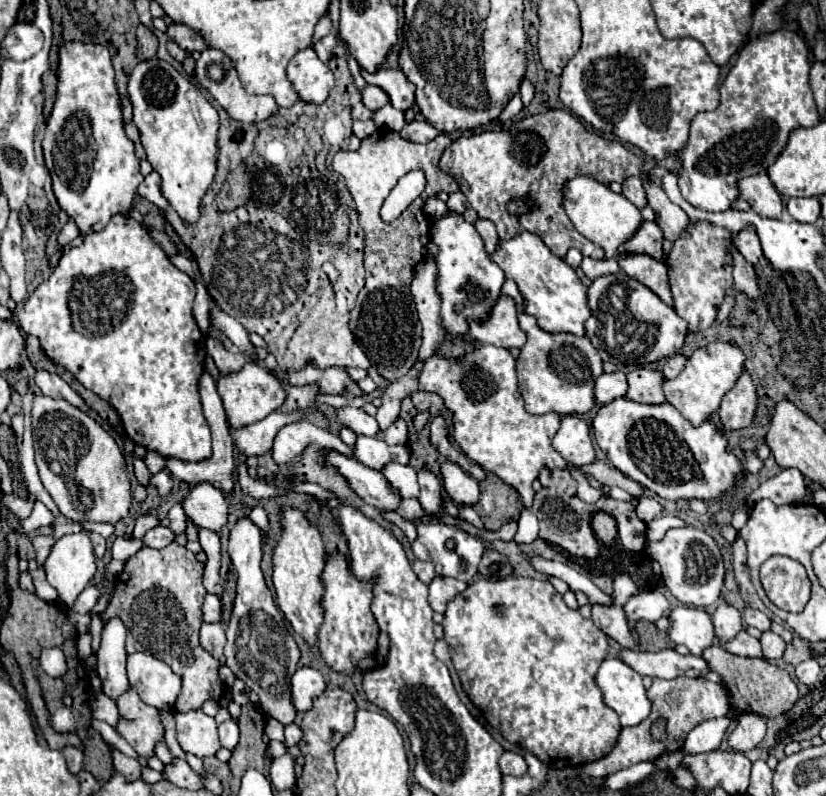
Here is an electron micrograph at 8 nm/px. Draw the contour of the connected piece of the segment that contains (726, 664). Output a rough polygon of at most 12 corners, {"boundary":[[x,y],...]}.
{"boundary":[[716,644],[702,658],[740,714],[766,718],[802,698],[784,668]]}

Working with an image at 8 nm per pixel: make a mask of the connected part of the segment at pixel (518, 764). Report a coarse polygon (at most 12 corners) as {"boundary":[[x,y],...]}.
{"boundary":[[504,752],[498,760],[502,774],[522,776],[524,758]]}

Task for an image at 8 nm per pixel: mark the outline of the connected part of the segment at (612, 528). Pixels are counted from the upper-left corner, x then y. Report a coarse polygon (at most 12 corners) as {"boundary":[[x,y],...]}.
{"boundary":[[594,514],[592,526],[602,544],[610,544],[618,532],[614,518]]}

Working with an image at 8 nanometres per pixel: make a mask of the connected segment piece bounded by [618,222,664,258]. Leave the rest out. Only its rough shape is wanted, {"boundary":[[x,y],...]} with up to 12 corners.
{"boundary":[[656,222],[640,230],[618,250],[662,256],[664,234]]}

